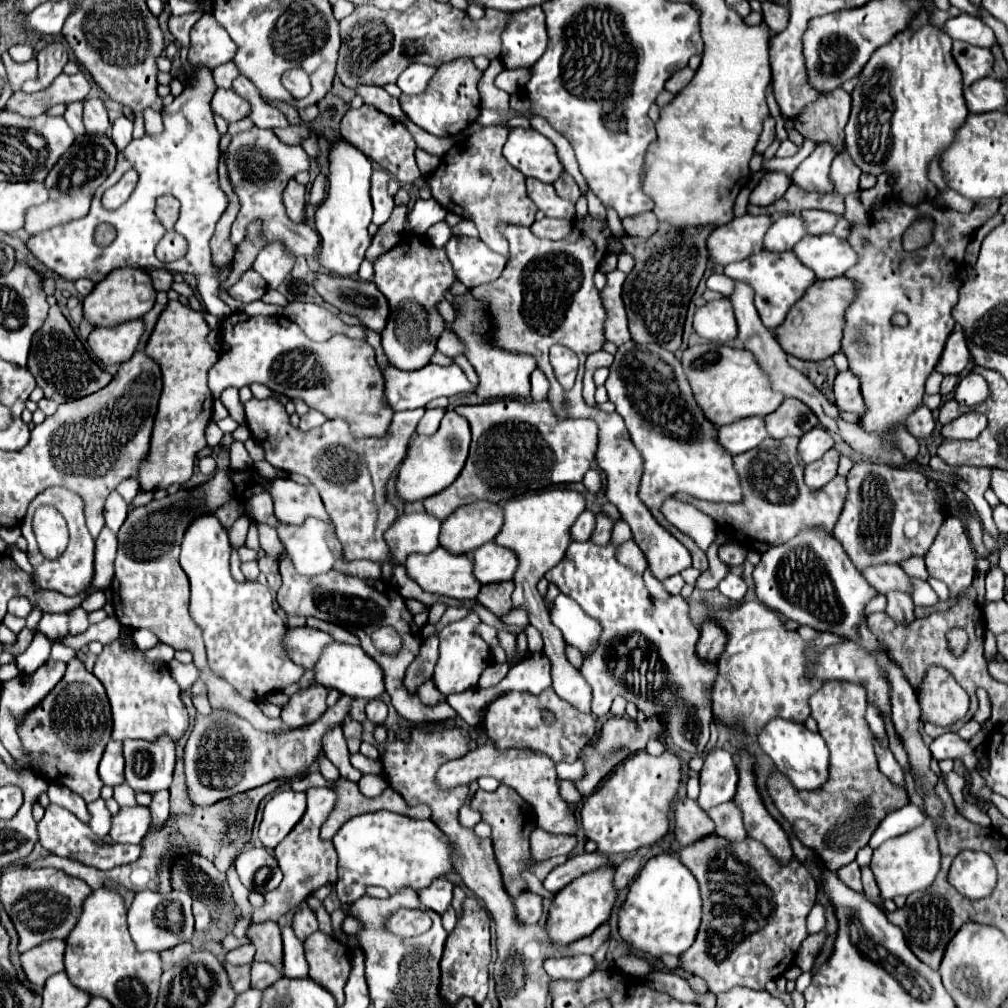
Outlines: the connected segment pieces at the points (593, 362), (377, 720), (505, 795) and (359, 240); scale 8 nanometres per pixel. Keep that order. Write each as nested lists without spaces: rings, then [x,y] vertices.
[[[603,349],[591,353],[589,357],[591,357],[591,359],[587,361],[587,375],[591,375],[591,379],[593,379],[593,371],[595,371],[595,369],[599,369],[599,367],[609,367],[609,365],[613,363],[613,355],[607,353],[607,351],[603,351]]]
[[[371,699],[365,707],[365,713],[367,713],[367,719],[371,723],[381,725],[387,719],[387,705],[381,699]]]
[[[499,787],[495,791],[483,791],[479,789],[473,797],[471,797],[471,809],[481,813],[481,821],[485,821],[491,827],[491,841],[493,841],[493,849],[495,849],[495,861],[499,861],[499,871],[503,871],[503,887],[507,889],[507,895],[511,897],[519,897],[519,893],[527,887],[521,879],[521,871],[531,870],[540,881],[544,881],[547,873],[554,869],[557,865],[561,865],[567,861],[567,857],[556,857],[556,865],[544,865],[542,862],[536,862],[532,867],[528,867],[531,853],[529,853],[529,835],[537,827],[534,821],[534,814],[531,807],[521,801],[521,797],[515,793],[515,789],[511,787]]]
[[[341,135],[329,149],[329,191],[327,199],[315,211],[315,229],[321,235],[321,267],[339,277],[353,277],[371,245],[367,225],[371,223],[371,159]]]

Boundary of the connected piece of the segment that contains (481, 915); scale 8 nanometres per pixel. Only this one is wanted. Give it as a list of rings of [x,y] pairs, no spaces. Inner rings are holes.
[[[465,897],[463,915],[457,919],[455,929],[447,935],[445,953],[441,957],[441,985],[439,997],[447,1001],[447,1005],[455,1005],[455,1001],[463,997],[475,999],[481,1005],[489,991],[489,963],[491,963],[491,945],[489,945],[489,911],[475,899]]]

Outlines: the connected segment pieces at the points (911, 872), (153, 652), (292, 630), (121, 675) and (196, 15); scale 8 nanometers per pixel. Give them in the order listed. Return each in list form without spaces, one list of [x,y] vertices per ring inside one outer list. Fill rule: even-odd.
[[[925,813],[925,823],[919,829],[893,837],[891,841],[885,841],[879,849],[875,849],[869,867],[875,875],[881,899],[893,899],[897,895],[911,895],[915,891],[927,889],[939,873],[939,859],[941,853],[935,837],[935,825]]]
[[[159,643],[157,647],[147,649],[147,651],[145,651],[145,657],[147,657],[149,661],[155,661],[155,663],[169,663],[169,661],[173,659],[173,653],[175,653],[173,647],[169,647],[169,645],[165,645],[165,643]]]
[[[287,625],[287,637],[283,637],[283,645],[287,645],[287,655],[297,665],[303,665],[305,669],[313,669],[315,661],[319,659],[319,653],[325,645],[333,643],[333,639],[311,627],[289,627]]]
[[[115,641],[107,645],[103,653],[97,657],[93,673],[103,683],[111,703],[113,741],[153,741],[161,733],[169,733],[175,741],[181,739],[189,725],[189,715],[179,697],[179,685],[167,675],[167,669],[161,669],[161,665],[145,661],[139,653],[125,651],[125,647],[119,641]]]
[[[193,11],[193,13],[185,13],[185,15],[171,15],[169,17],[169,31],[173,33],[173,37],[177,39],[177,43],[181,47],[189,47],[189,31],[191,27],[201,19],[201,11]]]

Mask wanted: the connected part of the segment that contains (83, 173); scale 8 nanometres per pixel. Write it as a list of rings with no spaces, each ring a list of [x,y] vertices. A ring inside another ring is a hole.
[[[77,135],[75,143],[67,149],[67,153],[63,153],[63,157],[57,161],[57,165],[49,171],[45,179],[49,201],[27,209],[23,229],[29,235],[35,235],[55,225],[63,225],[67,221],[85,217],[95,189],[107,179],[107,173],[111,173],[111,169],[115,167],[115,157],[117,149],[107,135]]]

